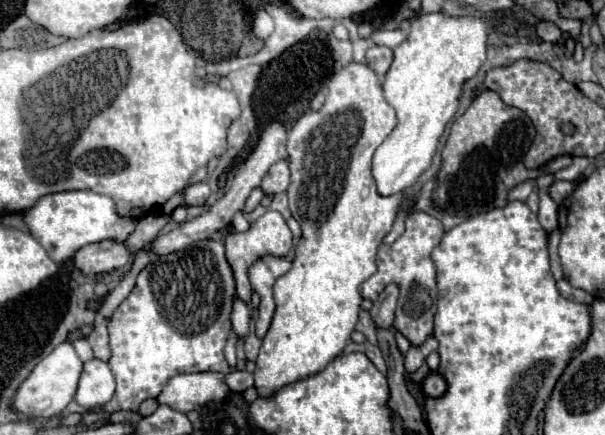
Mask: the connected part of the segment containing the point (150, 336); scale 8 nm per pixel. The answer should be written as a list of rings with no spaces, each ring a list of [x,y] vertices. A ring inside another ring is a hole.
[[[206,239],[206,241],[198,241],[198,243],[192,243],[188,245],[186,249],[178,251],[178,253],[170,253],[168,257],[154,257],[148,267],[144,267],[136,279],[136,287],[132,289],[132,293],[116,307],[116,311],[112,313],[110,317],[110,323],[108,323],[108,335],[110,335],[110,359],[108,359],[108,365],[112,369],[112,375],[114,375],[116,385],[116,395],[114,399],[106,405],[106,407],[100,407],[104,411],[118,411],[118,409],[128,409],[128,411],[138,411],[138,405],[144,401],[144,399],[154,399],[160,395],[160,389],[164,387],[164,383],[174,377],[174,375],[180,375],[180,373],[222,373],[222,375],[230,375],[232,373],[232,367],[230,363],[226,361],[224,357],[224,343],[228,339],[228,331],[230,331],[230,313],[232,313],[232,301],[236,297],[236,283],[234,283],[234,277],[232,277],[232,269],[224,257],[224,243],[222,241],[216,241],[216,239]]]

